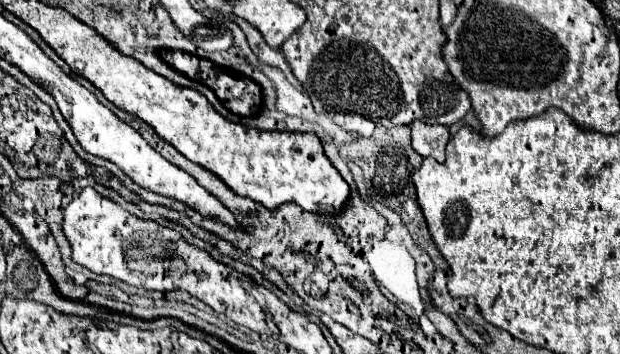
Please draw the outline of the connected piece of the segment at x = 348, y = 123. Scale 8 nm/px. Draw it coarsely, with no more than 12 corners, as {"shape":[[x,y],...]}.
{"shape":[[333,114],[333,122],[357,136],[375,124],[359,114]]}

